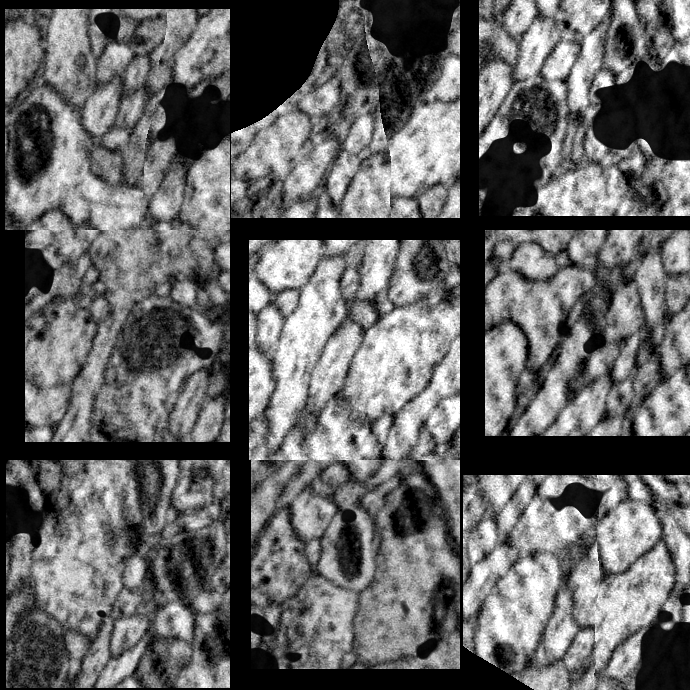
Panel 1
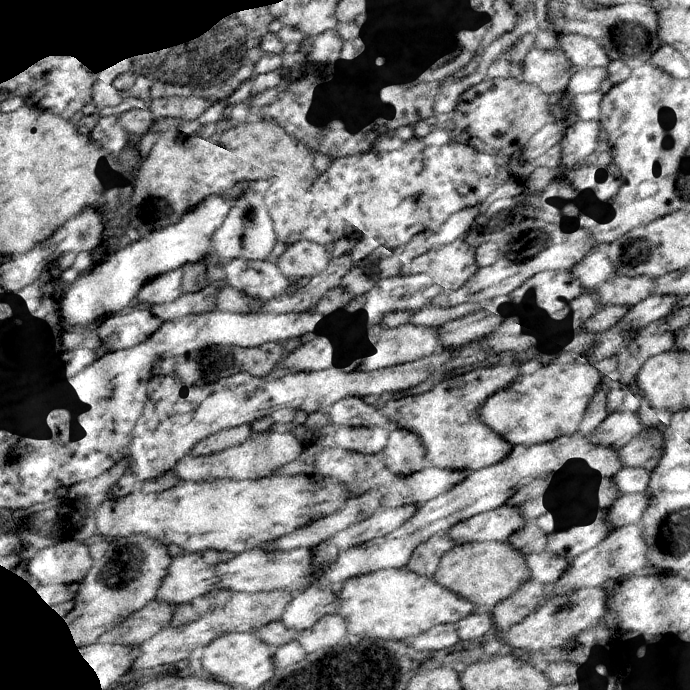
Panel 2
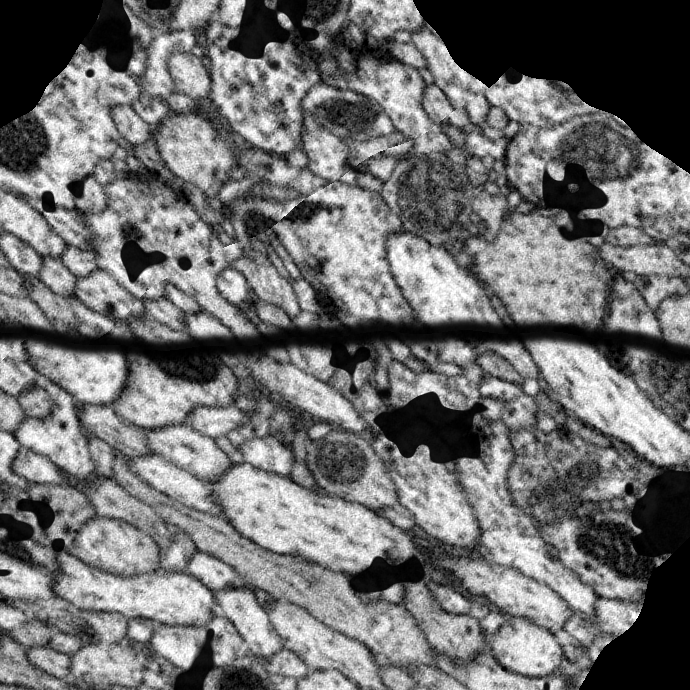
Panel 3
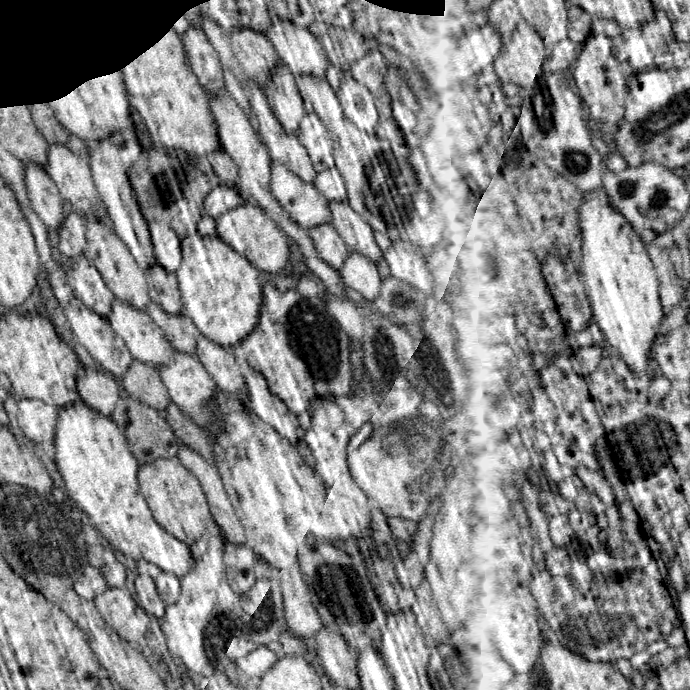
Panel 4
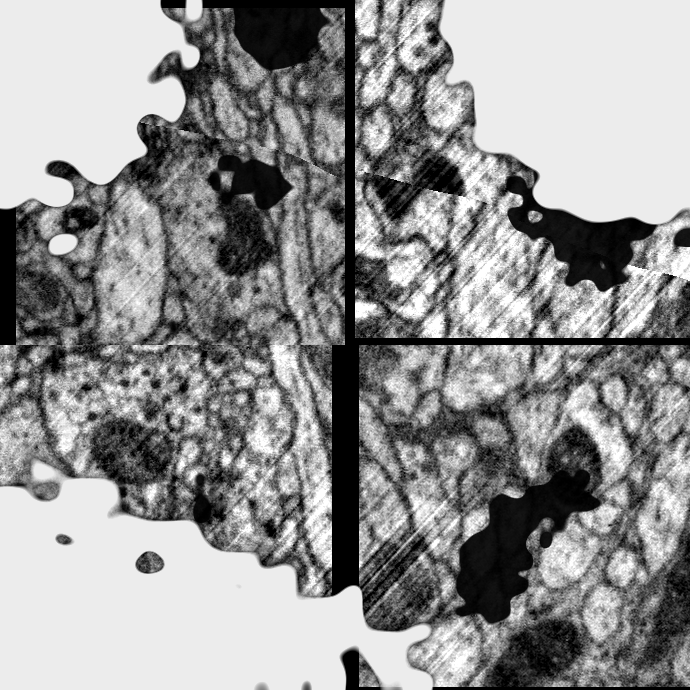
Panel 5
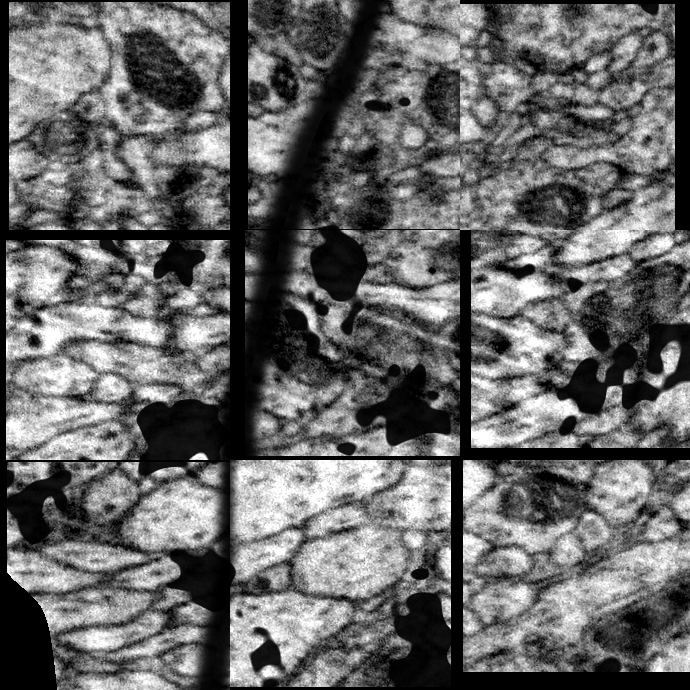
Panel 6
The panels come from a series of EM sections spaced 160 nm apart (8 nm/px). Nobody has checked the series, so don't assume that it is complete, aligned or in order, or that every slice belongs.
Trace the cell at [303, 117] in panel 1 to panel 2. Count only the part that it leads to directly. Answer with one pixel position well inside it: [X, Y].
[507, 672]

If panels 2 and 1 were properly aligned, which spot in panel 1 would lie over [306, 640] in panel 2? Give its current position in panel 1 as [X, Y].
[455, 73]

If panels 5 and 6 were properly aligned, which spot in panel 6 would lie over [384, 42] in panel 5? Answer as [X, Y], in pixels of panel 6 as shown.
[111, 399]

